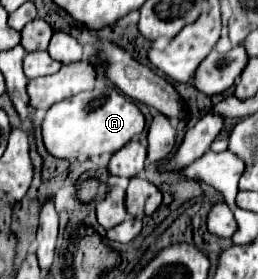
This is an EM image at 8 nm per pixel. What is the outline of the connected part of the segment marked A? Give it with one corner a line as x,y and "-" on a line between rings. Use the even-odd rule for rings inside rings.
118,89
90,91
64,99
48,109
42,123
42,137
46,149
60,159
94,157
102,153
114,153
130,139
138,137
146,127
142,111

